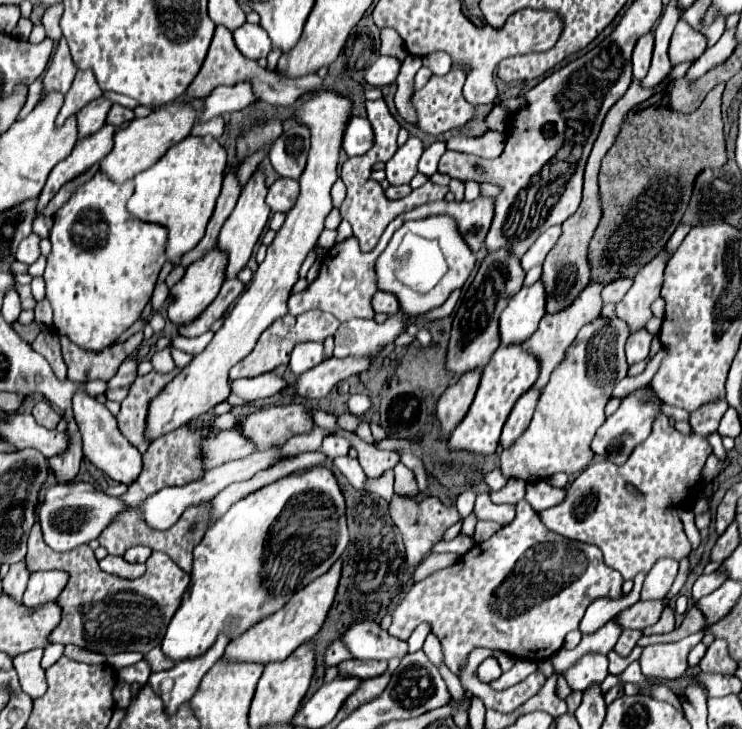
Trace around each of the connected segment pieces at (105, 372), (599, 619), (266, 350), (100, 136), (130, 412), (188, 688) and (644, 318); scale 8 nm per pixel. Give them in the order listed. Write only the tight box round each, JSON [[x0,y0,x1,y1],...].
[[61,331,143,383],[579,572,646,635],[231,311,339,379],[37,125,115,211],[117,369,181,453],[149,633,229,713],[617,253,671,333]]

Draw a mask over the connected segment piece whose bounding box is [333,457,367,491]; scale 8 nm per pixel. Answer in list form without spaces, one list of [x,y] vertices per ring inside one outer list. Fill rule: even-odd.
[[[337,457],[335,461],[333,461],[333,465],[349,479],[349,483],[355,487],[355,489],[365,489],[365,473],[363,473],[363,469],[361,469],[361,465],[359,465],[359,461],[357,459],[351,459],[351,457]]]

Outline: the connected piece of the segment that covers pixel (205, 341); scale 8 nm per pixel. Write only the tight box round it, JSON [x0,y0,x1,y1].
[171,331,214,355]

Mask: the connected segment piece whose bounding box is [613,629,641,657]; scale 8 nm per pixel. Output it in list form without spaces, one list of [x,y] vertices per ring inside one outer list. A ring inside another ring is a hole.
[[[631,629],[623,631],[621,637],[619,637],[619,641],[617,641],[617,645],[613,647],[613,651],[619,653],[621,657],[627,657],[627,653],[631,653],[631,649],[637,643],[639,637],[641,637],[641,631],[631,631]]]

